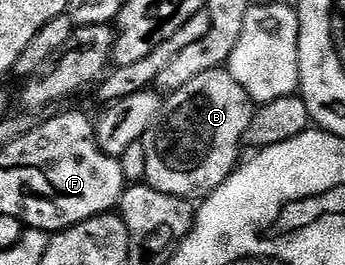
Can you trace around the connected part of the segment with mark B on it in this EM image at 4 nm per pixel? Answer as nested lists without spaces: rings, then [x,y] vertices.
[[[229,69],[204,72],[204,76],[196,76],[184,88],[173,91],[163,101],[156,120],[142,137],[144,144],[144,164],[146,165],[145,185],[156,188],[156,192],[168,192],[168,196],[187,200],[205,200],[213,190],[220,188],[224,180],[239,165],[238,149],[243,149],[242,137],[248,132],[248,124],[252,120],[256,106],[251,102],[248,92],[232,80]]]

